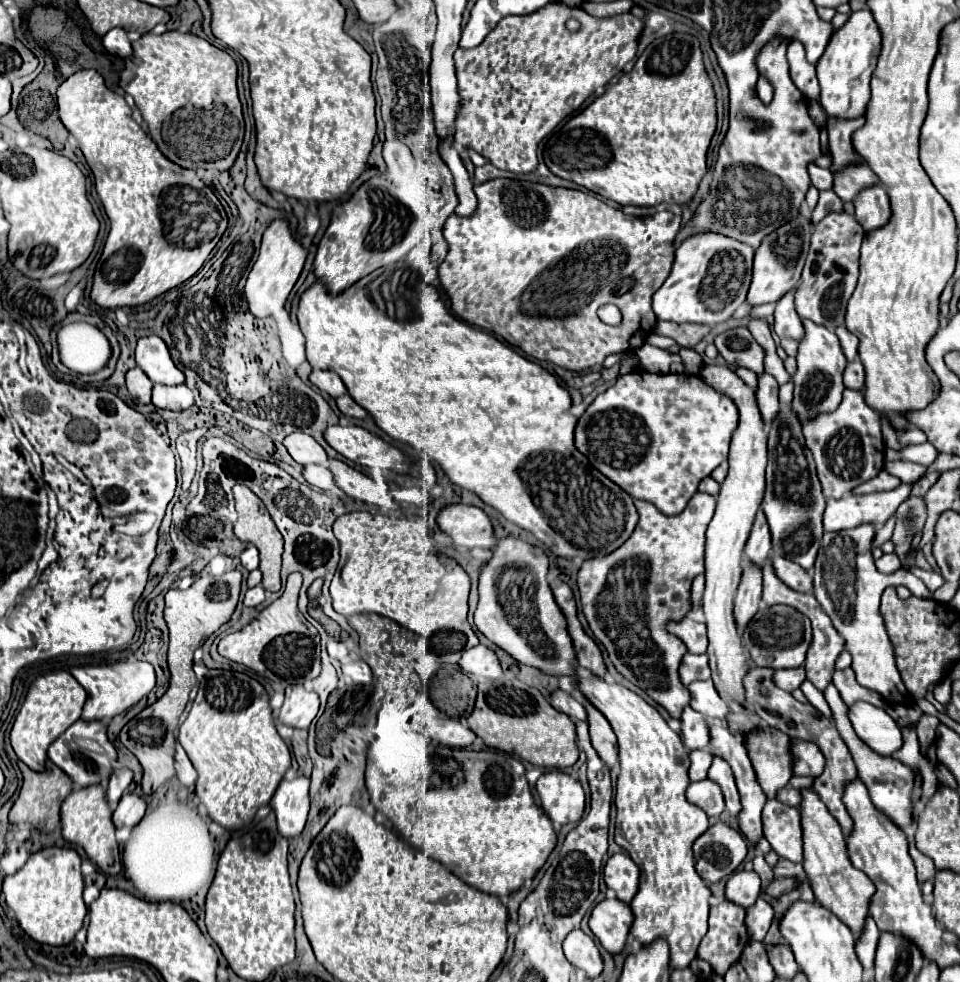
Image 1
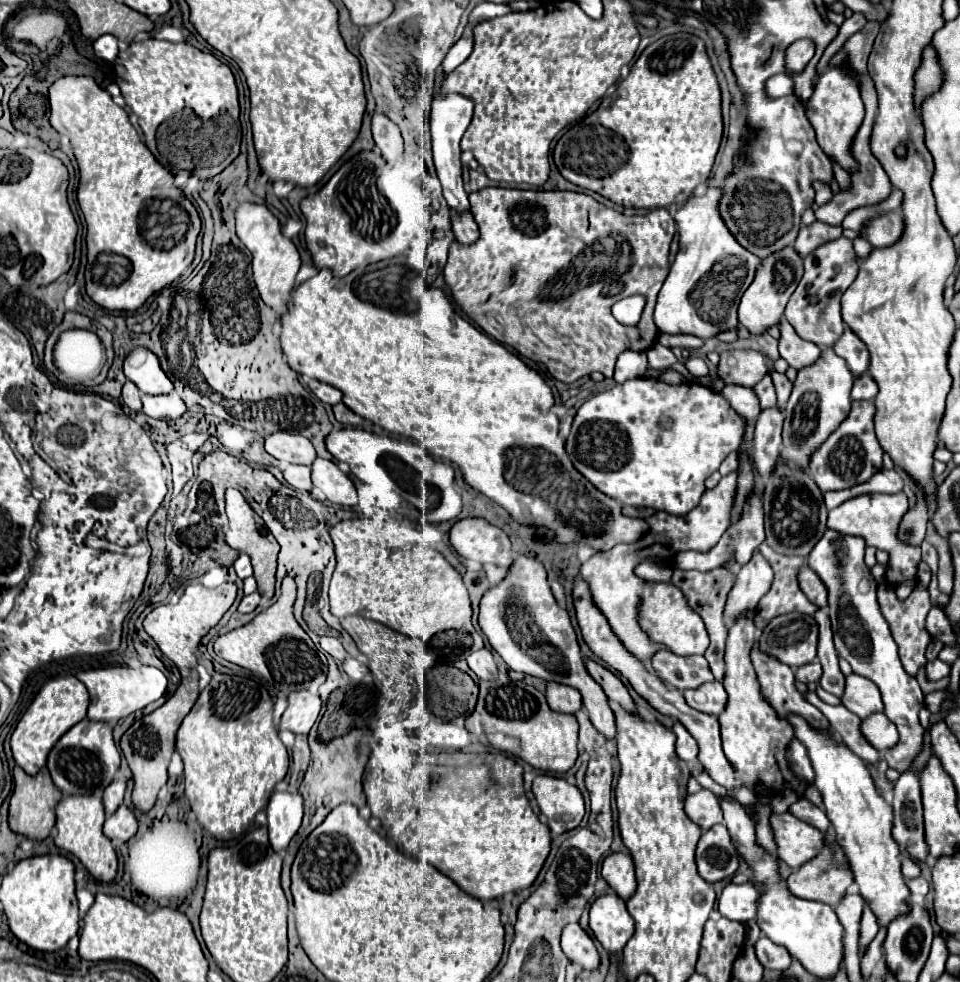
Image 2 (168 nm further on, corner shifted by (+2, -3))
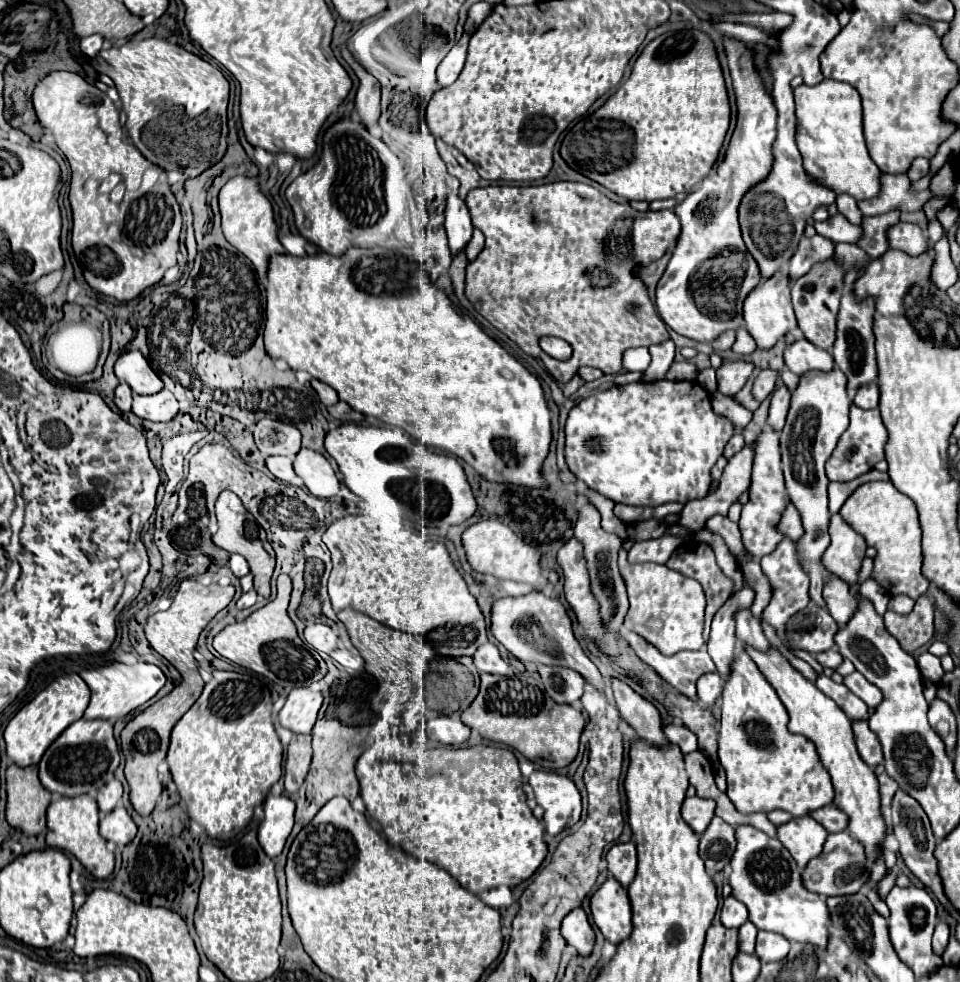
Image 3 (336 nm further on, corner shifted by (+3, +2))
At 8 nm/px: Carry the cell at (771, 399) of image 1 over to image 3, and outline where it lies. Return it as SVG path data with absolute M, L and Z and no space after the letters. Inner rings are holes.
M772 429L762 431L756 437L750 501L742 507L742 515L740 515L740 521L738 521L742 539L744 539L744 547L754 555L754 559L760 559L762 555L768 555L784 539L782 533L776 531L776 525L778 525L778 519L780 519L786 503L788 503L788 495L786 495L784 477L782 477L782 465L780 465L778 433L772 431Z

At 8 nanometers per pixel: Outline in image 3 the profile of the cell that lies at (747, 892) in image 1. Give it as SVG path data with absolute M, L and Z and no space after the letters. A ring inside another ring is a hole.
M728 895L722 903L722 923L726 927L742 927L746 921L748 921L746 905Z

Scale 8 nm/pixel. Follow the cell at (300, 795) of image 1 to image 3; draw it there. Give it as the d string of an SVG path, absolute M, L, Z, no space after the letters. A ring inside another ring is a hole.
M268 795L264 801L264 819L258 827L258 841L266 855L278 857L286 845L286 839L294 825L294 801L286 795Z

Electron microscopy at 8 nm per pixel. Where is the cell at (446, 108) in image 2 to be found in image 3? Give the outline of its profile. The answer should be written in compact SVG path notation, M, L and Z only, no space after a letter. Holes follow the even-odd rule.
M448 193L446 199L446 233L448 233L448 245L452 249L452 255L462 251L464 245L470 241L472 237L472 221L470 221L470 211L466 207L466 201L456 195L456 193Z

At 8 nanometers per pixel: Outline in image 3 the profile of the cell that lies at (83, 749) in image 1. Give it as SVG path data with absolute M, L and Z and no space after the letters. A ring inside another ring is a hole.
M78 719L78 723L72 723L54 741L54 747L50 747L50 751L46 751L46 755L42 757L40 763L42 785L48 787L48 791L64 797L76 797L82 793L94 795L102 787L102 783L106 783L114 775L120 763L118 745L112 735L112 725L114 725L112 721L104 719L94 721Z

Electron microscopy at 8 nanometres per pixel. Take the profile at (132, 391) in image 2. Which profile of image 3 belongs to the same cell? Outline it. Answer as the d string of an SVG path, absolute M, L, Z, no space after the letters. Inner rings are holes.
M120 383L120 385L116 387L114 403L116 403L116 407L118 407L120 411L124 411L124 413L130 411L130 407L132 407L132 389L126 387L126 383Z

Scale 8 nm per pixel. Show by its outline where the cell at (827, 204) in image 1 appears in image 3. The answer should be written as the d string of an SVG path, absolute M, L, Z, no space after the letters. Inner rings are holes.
M814 235L814 237L802 237L796 253L790 259L790 279L798 279L806 269L810 269L814 263L828 259L834 255L834 243L828 237Z

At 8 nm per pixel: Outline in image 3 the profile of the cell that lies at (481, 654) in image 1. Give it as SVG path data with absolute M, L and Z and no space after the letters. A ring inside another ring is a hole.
M492 643L478 647L472 659L474 659L474 665L478 671L486 671L492 675L506 675L508 673L508 665L502 661L496 645L492 645Z

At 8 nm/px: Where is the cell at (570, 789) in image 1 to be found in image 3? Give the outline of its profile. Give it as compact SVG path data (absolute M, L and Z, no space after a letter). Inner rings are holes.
M534 771L528 783L534 789L536 803L544 809L548 835L558 835L562 829L578 823L582 797L572 779L552 771Z

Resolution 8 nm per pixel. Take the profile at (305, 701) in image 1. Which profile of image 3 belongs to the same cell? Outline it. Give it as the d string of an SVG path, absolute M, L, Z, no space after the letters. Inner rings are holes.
M296 687L290 691L282 711L280 725L288 727L294 733L310 733L322 707L322 693L314 693L308 687Z

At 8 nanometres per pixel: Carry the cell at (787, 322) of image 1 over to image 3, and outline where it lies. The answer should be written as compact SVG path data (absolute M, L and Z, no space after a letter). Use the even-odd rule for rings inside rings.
M798 339L784 349L784 361L790 371L796 375L804 375L806 371L820 369L830 371L834 367L834 359L828 351L814 347L808 339Z

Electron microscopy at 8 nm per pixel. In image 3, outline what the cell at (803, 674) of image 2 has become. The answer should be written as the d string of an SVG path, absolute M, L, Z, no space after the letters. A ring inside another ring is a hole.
M834 649L830 651L824 651L824 653L818 653L816 655L816 661L822 665L822 667L828 667L828 669L836 669L840 663L842 663L842 655Z

